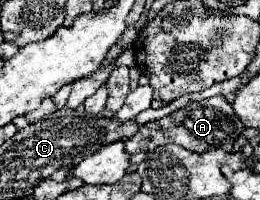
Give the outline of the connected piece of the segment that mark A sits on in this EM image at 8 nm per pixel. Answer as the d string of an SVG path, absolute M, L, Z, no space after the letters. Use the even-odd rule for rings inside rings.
M214 96L208 100L200 100L200 102L188 102L188 106L172 112L170 116L144 124L132 138L126 140L126 152L128 154L150 152L168 142L174 142L192 152L206 152L210 148L222 148L224 152L232 152L232 146L236 138L242 134L242 130L244 130L244 124L236 116L234 108L226 102L226 98Z

